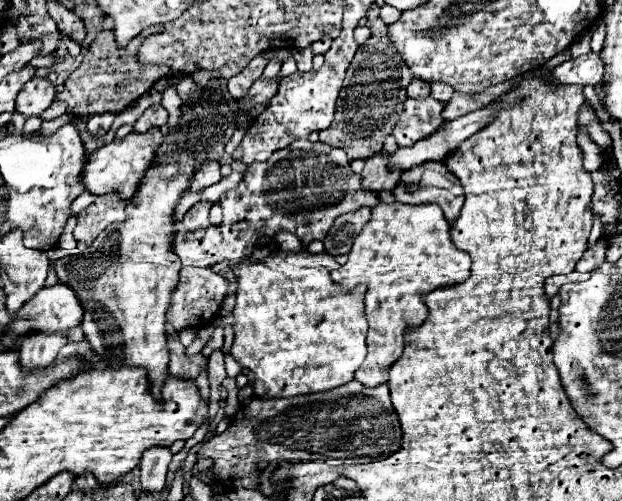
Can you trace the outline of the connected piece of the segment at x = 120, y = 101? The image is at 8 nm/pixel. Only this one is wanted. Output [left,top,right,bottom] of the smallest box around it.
[58,26,172,116]

